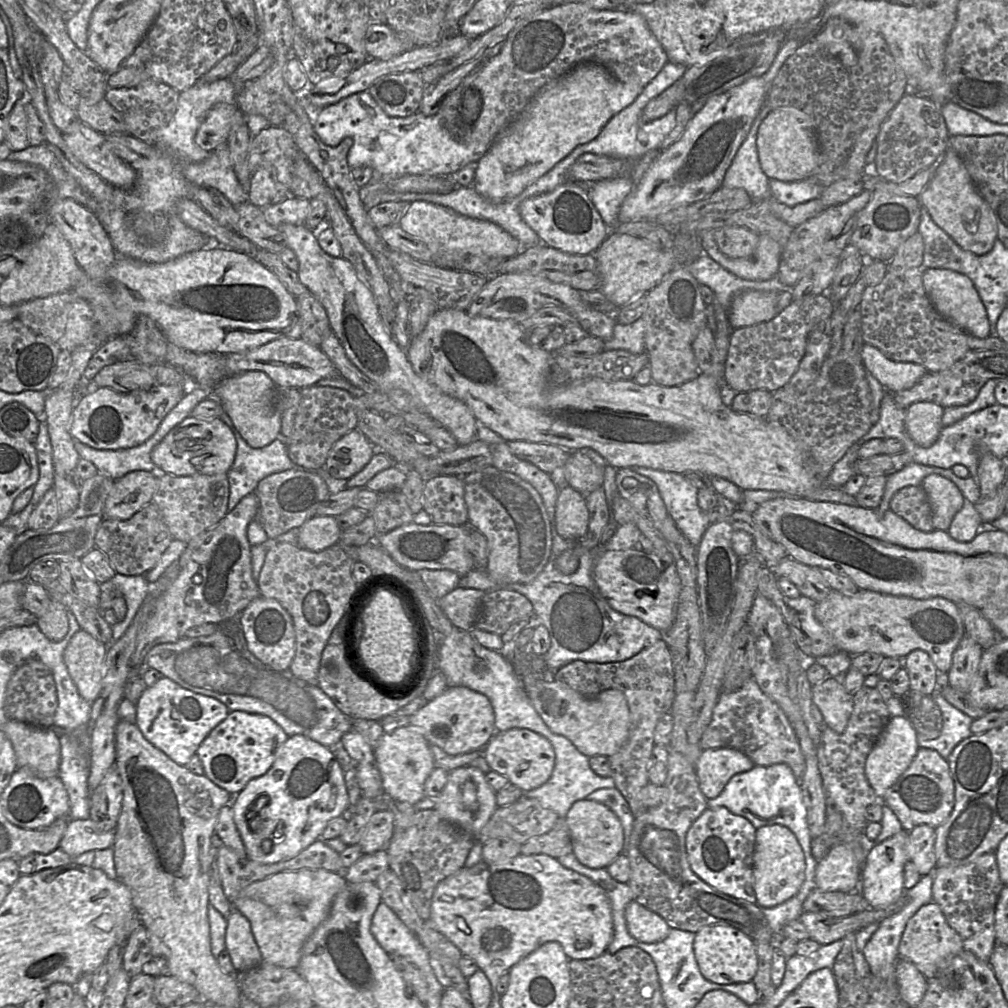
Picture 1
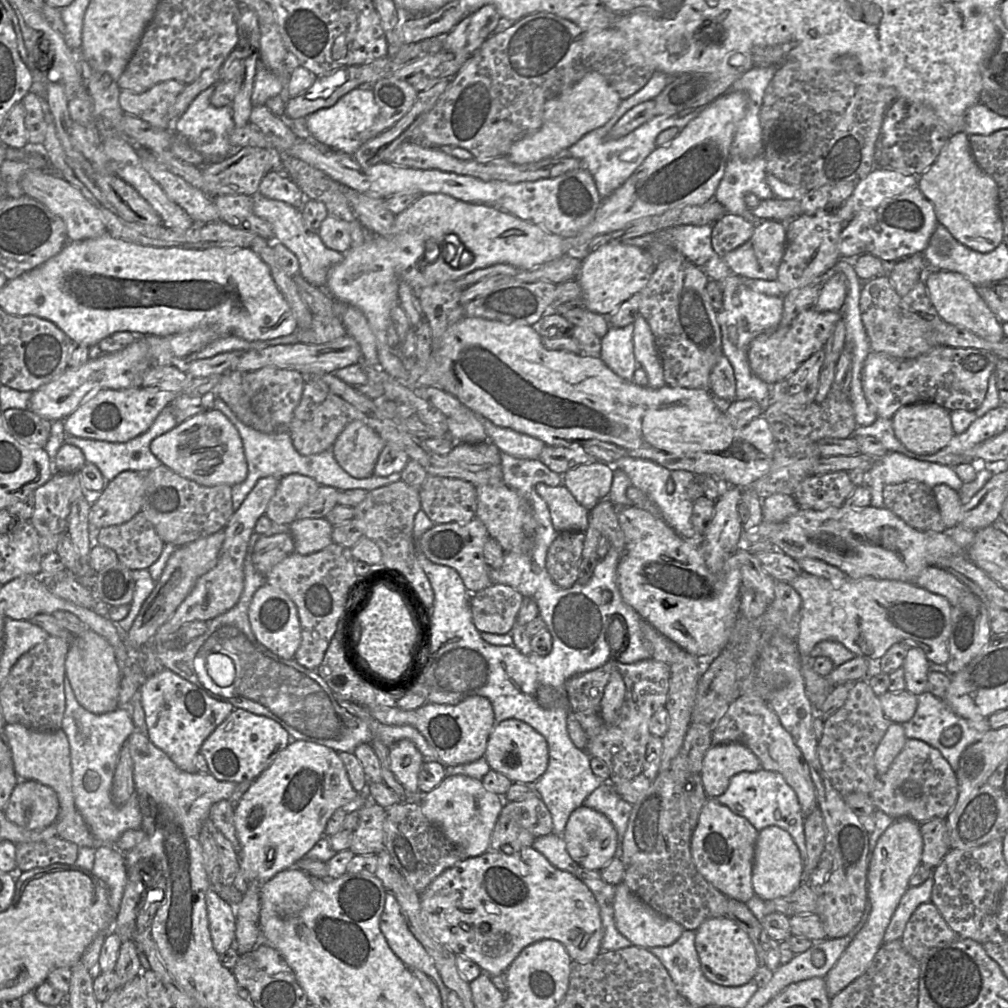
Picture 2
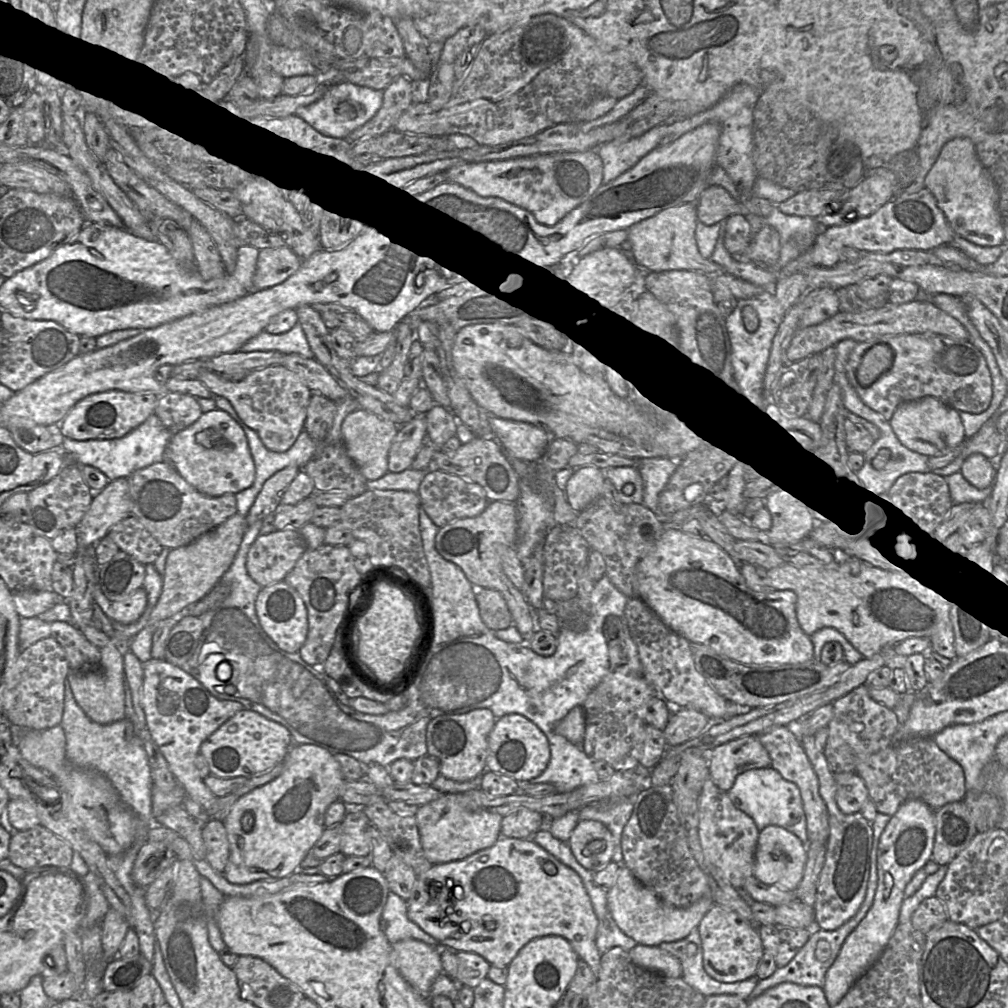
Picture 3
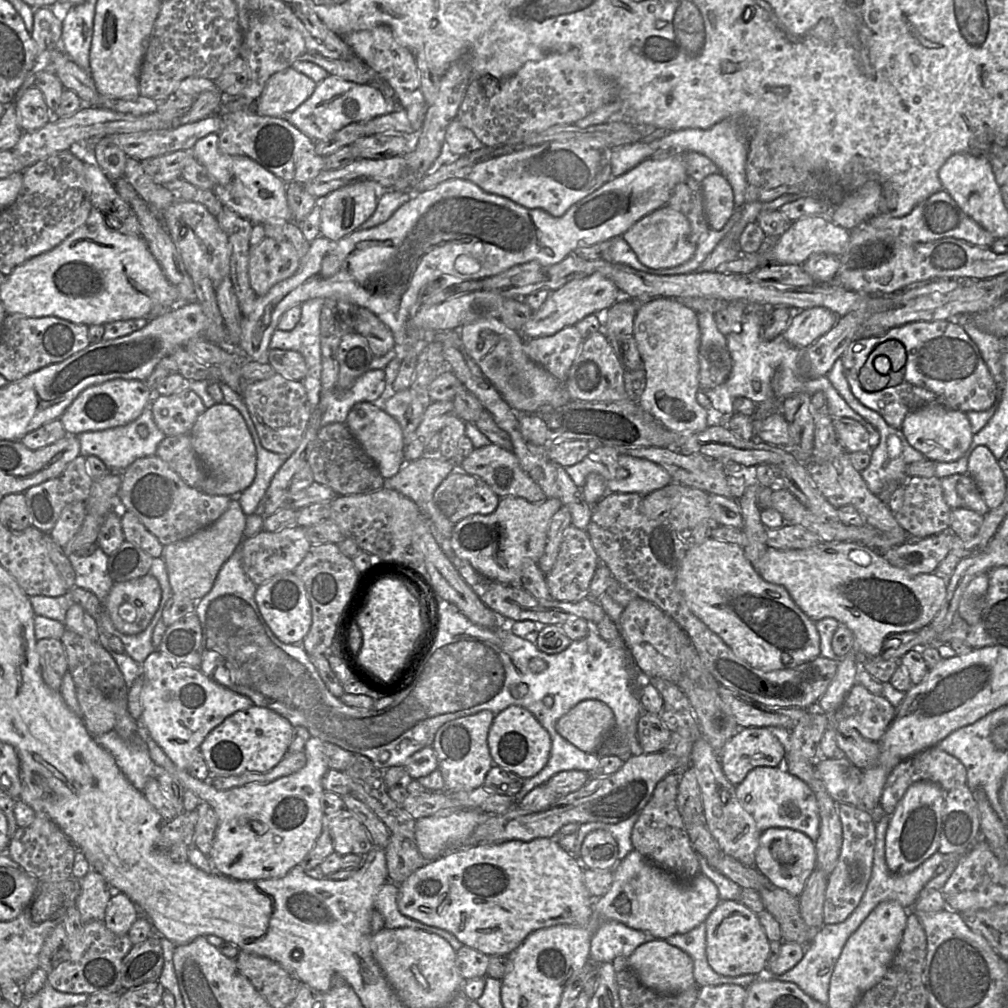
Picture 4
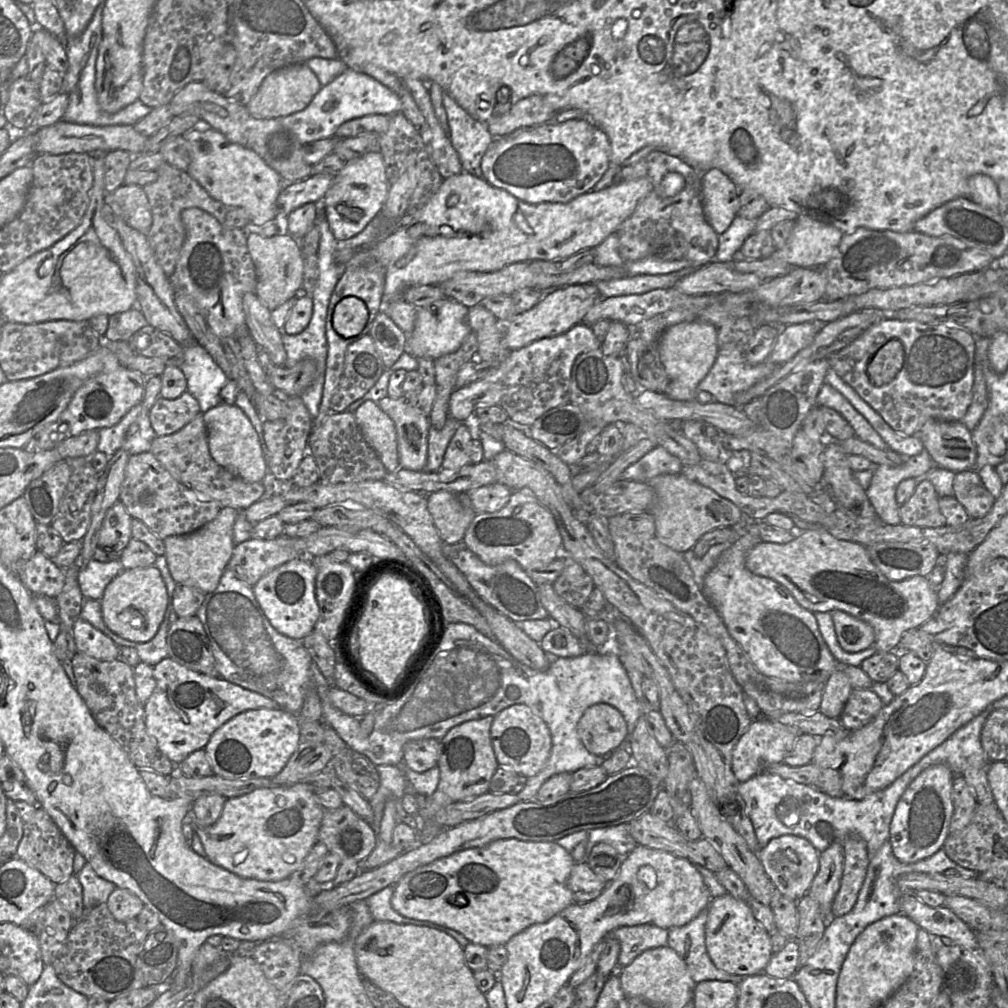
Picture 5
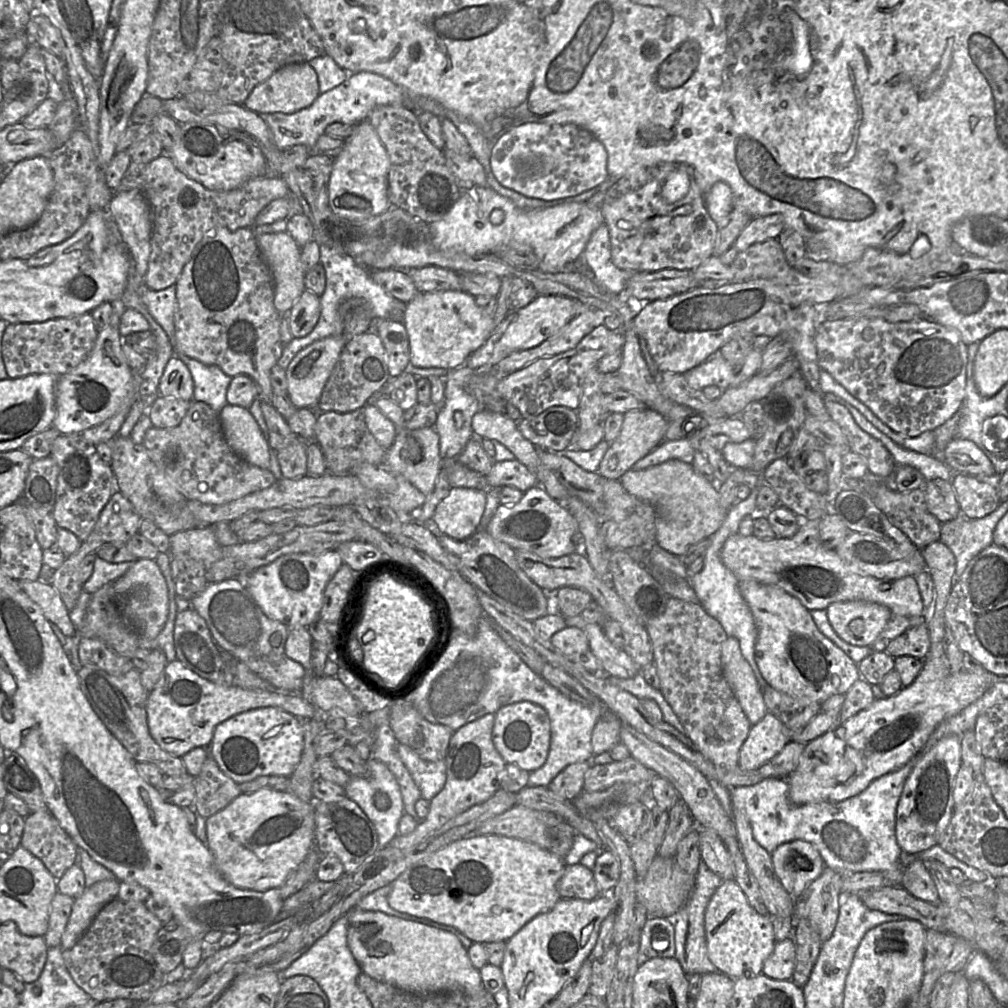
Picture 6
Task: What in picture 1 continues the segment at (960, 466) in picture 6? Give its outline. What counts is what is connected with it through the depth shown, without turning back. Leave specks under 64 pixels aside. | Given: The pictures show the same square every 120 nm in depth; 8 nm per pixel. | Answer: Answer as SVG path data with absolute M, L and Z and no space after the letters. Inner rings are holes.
M918 401L907 407L905 424L910 437L927 448L938 439L942 428L944 407L930 401Z

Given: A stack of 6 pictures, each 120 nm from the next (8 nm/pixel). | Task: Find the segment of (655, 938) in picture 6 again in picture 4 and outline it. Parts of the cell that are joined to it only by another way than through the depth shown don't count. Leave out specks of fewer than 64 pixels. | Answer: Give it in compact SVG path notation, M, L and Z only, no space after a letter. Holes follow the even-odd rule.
M617 921L603 923L591 939L590 959L598 964L612 963L617 956L629 958L635 949L655 938Z

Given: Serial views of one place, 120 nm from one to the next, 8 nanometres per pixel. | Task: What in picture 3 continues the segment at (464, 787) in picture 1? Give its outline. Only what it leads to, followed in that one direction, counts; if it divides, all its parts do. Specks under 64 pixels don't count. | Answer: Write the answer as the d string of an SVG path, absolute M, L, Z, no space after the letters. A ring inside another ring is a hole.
M444 793L419 807L415 817L426 859L432 864L462 860L493 846L501 836L503 817L485 809L468 809L461 804L463 793Z

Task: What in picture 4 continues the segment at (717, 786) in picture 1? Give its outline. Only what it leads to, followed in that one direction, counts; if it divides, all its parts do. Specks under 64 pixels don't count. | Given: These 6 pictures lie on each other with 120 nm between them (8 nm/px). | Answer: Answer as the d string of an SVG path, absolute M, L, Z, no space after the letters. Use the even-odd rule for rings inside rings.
M749 727L740 728L730 738L718 754L718 759L728 781L737 786L747 774L757 767L779 767L783 768L783 762L787 753L785 739L777 731L769 728Z

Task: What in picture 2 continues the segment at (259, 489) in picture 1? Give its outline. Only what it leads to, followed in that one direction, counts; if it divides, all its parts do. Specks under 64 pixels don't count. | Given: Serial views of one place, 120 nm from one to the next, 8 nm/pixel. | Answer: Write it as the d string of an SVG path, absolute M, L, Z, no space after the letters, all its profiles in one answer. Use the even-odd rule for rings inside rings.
M300 474L282 477L264 515L275 524L290 525L296 520L298 512L317 492L319 486L313 478Z

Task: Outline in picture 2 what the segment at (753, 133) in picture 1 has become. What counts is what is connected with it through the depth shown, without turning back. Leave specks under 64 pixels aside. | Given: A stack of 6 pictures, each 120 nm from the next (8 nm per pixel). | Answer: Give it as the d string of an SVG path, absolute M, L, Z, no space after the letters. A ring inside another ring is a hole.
M764 155L752 159L732 157L715 193L715 198L726 209L758 225L765 221L755 216L747 207L744 197L747 193L756 195L760 200L770 200L774 194L767 183L767 166Z

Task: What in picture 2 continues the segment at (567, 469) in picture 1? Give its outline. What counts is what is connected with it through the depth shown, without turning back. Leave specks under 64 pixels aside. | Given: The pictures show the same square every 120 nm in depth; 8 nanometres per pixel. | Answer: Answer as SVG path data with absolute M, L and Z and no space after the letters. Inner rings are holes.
M602 461L580 464L561 475L560 485L571 492L576 501L591 510L610 493L614 466Z

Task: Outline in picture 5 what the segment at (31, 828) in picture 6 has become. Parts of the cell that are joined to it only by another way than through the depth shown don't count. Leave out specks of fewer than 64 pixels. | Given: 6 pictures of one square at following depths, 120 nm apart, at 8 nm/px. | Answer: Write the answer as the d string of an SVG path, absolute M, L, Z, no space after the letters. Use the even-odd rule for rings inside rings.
M37 807L31 819L23 825L23 836L15 857L37 869L57 885L74 874L73 864L76 852L47 812L43 808Z

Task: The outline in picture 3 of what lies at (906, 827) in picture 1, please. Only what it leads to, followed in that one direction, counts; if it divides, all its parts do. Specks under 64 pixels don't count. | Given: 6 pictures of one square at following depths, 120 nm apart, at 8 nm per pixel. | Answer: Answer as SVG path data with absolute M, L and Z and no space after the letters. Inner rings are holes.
M909 737L874 754L859 754L856 772L863 779L877 811L893 816L909 800L922 800L936 811L947 803L963 800L967 789L964 770L930 737Z

